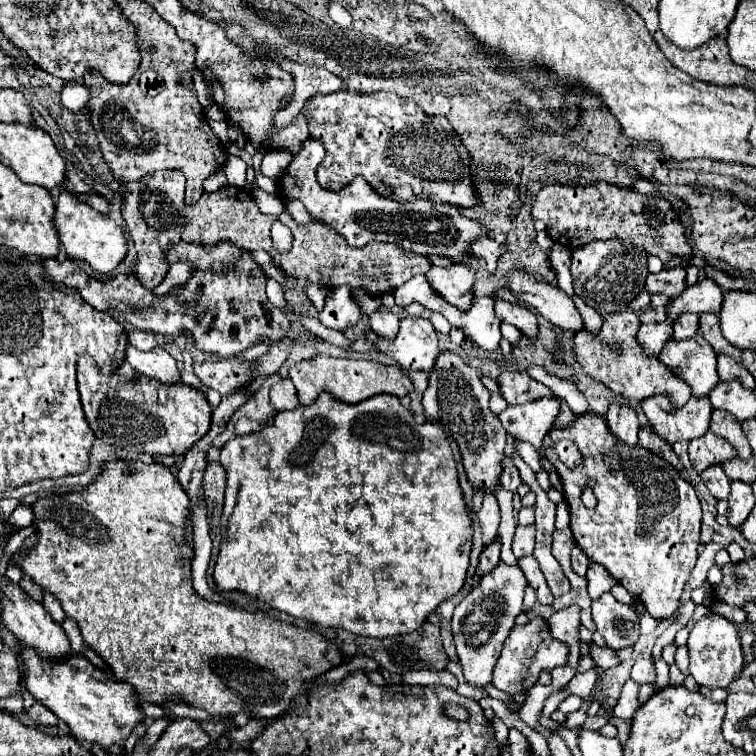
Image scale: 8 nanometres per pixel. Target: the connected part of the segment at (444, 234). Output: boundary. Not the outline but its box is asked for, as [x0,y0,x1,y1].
[279,140,489,262]

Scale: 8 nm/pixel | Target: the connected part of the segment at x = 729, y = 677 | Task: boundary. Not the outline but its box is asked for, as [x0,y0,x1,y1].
[687,614,745,690]

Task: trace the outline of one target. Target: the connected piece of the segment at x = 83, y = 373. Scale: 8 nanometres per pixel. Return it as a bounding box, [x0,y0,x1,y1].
[77,354,211,456]

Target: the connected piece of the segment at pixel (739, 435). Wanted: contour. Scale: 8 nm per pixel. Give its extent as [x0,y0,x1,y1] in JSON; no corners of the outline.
[711,410,751,458]

